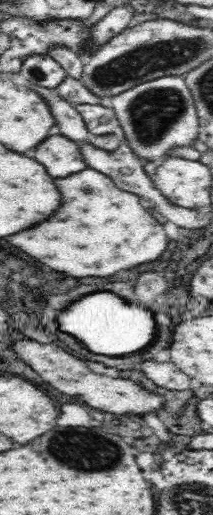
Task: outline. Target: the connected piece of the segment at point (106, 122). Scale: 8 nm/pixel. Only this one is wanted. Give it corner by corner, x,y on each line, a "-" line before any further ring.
79,104
75,108
85,122
87,131
95,135
120,133
120,124
113,107
100,104

